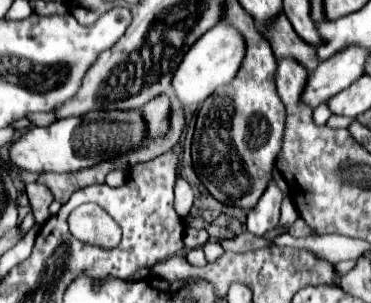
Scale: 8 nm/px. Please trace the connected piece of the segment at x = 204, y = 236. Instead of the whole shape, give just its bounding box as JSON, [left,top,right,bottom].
[184,228,208,250]

